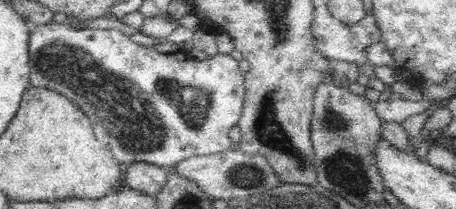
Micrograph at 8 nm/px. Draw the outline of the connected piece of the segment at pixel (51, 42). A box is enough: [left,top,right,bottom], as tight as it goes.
[28,21,246,167]

